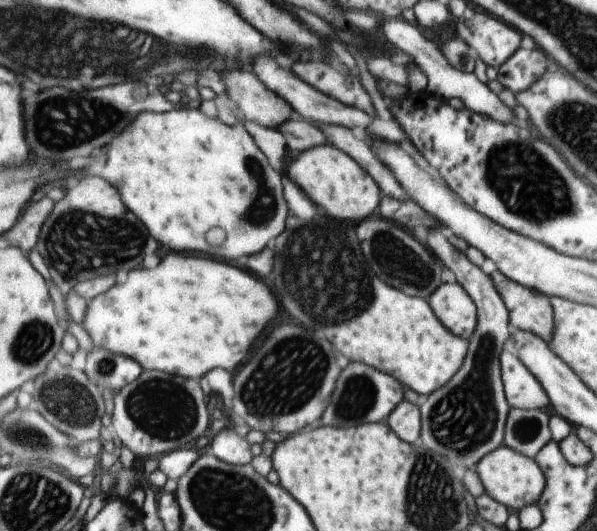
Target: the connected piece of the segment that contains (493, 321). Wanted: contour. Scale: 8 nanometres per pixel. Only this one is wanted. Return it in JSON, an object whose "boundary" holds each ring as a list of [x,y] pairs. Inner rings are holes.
{"boundary":[[[439,227],[429,229],[427,245],[431,245],[431,253],[443,261],[443,265],[453,273],[471,301],[478,306],[478,325],[469,339],[462,367],[445,385],[428,394],[427,399],[418,406],[419,437],[425,447],[447,457],[455,466],[473,469],[481,457],[502,444],[504,423],[511,408],[504,398],[498,363],[498,355],[501,355],[503,344],[509,337],[508,315],[490,276],[471,263],[464,252],[453,247],[445,239],[446,235],[441,235]]]}

